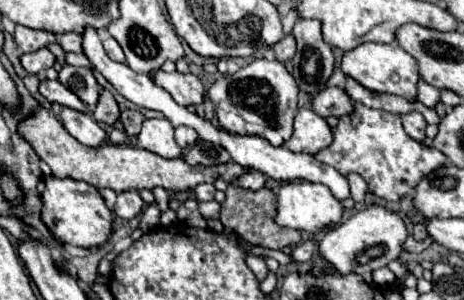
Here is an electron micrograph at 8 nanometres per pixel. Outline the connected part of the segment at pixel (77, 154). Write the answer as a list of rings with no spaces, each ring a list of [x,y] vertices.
[[[37,108],[37,112],[23,120],[19,124],[19,134],[31,142],[35,152],[43,162],[47,162],[53,170],[53,176],[57,178],[71,178],[71,180],[85,180],[87,184],[95,188],[111,188],[115,192],[127,192],[127,190],[143,190],[143,188],[165,188],[173,192],[185,192],[193,190],[203,182],[215,182],[217,178],[223,178],[225,182],[237,182],[239,176],[247,174],[249,168],[237,166],[237,162],[227,162],[221,166],[189,166],[183,158],[161,158],[149,150],[133,148],[125,144],[103,144],[97,148],[85,146],[77,142],[59,122],[57,116],[47,114],[45,108]]]

